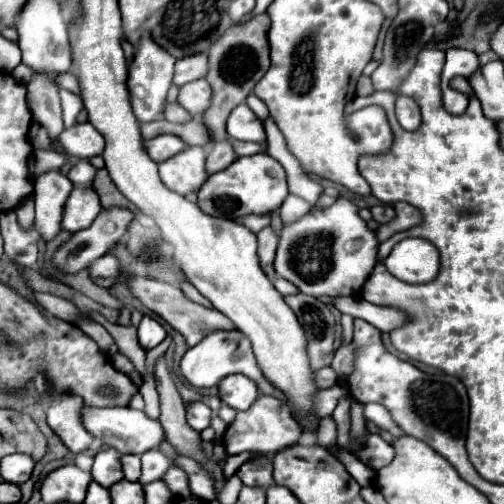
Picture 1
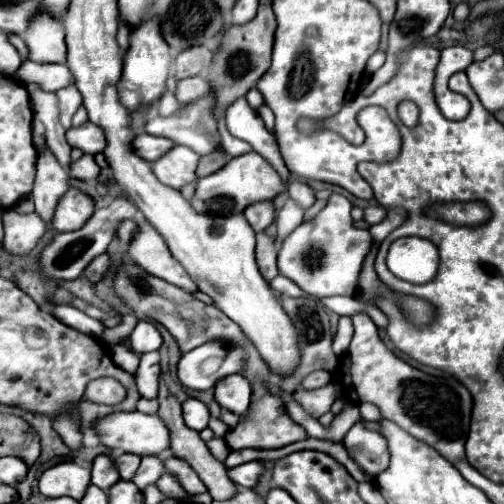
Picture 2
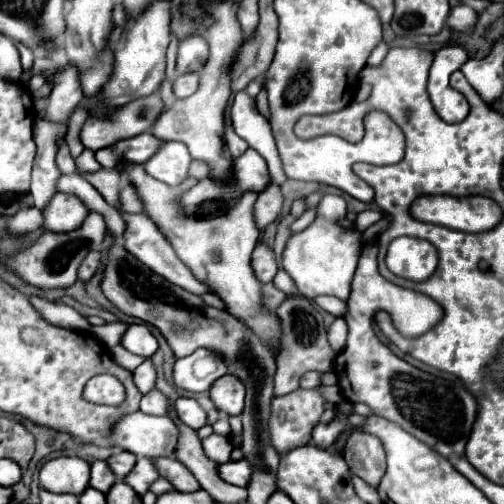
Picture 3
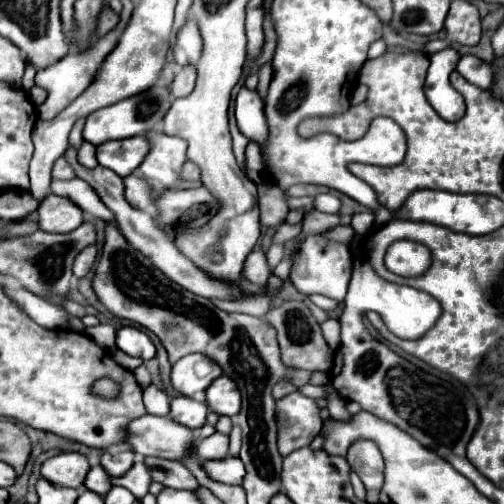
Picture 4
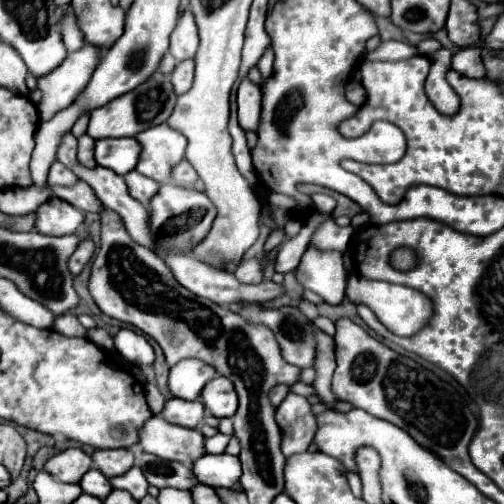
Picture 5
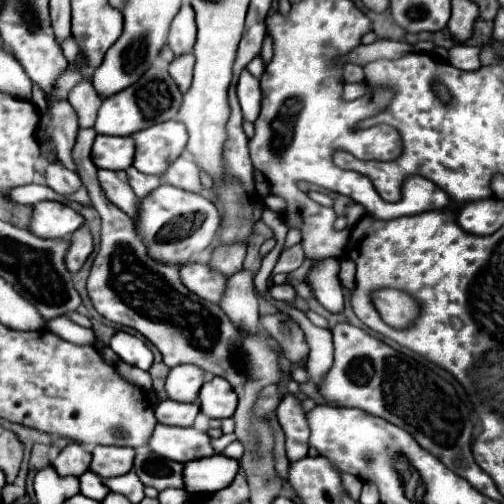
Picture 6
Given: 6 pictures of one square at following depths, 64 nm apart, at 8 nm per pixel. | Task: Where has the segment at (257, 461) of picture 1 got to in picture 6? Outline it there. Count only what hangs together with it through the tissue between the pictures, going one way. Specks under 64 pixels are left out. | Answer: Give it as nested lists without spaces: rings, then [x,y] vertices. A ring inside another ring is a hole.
[[[224,454],[192,460],[184,466],[184,480],[186,480],[186,490],[190,494],[196,492],[218,492],[232,484],[240,468],[240,462],[234,458],[228,458]]]

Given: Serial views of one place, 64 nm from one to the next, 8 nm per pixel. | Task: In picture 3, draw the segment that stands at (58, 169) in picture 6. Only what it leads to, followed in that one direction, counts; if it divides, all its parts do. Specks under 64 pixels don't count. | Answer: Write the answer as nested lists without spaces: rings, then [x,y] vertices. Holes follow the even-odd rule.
[[[58,140],[58,154],[56,154],[56,164],[64,174],[74,174],[76,166],[74,166],[74,158],[68,152],[68,144],[66,140]]]

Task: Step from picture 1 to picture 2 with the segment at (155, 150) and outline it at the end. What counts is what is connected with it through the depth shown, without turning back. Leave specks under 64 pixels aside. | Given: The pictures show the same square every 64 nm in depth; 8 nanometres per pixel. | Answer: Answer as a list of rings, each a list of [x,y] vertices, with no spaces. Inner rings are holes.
[[[140,134],[136,136],[136,150],[140,156],[144,156],[148,162],[158,160],[164,156],[168,150],[172,150],[176,144],[164,136],[150,136],[150,134]]]

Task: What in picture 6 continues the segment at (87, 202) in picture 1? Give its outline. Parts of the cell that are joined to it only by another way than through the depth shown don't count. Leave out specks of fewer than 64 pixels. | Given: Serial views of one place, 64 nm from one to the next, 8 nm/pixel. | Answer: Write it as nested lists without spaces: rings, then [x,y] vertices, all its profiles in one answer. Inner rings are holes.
[[[40,202],[34,206],[30,232],[36,236],[64,238],[82,226],[84,218],[78,210],[60,202]]]

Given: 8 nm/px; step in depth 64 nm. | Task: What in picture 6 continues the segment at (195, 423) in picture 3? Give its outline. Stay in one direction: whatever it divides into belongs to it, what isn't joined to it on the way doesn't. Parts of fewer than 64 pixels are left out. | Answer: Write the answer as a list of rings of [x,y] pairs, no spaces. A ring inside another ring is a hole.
[[[162,400],[154,408],[156,420],[168,426],[192,426],[198,412],[200,412],[198,404],[184,404],[176,400]]]

